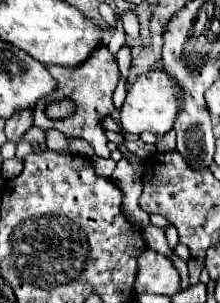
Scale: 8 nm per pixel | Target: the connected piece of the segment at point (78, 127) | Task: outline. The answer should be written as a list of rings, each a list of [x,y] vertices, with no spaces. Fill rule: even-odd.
[[[98,48],[84,64],[76,66],[76,68],[64,68],[64,66],[48,66],[48,72],[58,80],[58,86],[56,90],[50,94],[48,102],[52,100],[72,100],[76,104],[76,112],[72,116],[68,116],[66,120],[62,122],[56,122],[52,118],[46,116],[46,106],[42,100],[38,102],[36,110],[34,110],[34,126],[42,128],[42,130],[50,130],[50,128],[56,128],[60,132],[64,132],[68,138],[84,138],[92,144],[92,148],[96,150],[98,156],[102,158],[110,158],[111,152],[106,146],[106,136],[104,136],[104,130],[100,128],[100,118],[114,112],[114,100],[112,100],[112,94],[118,86],[118,64],[114,60],[114,56],[108,52],[108,48]]]

